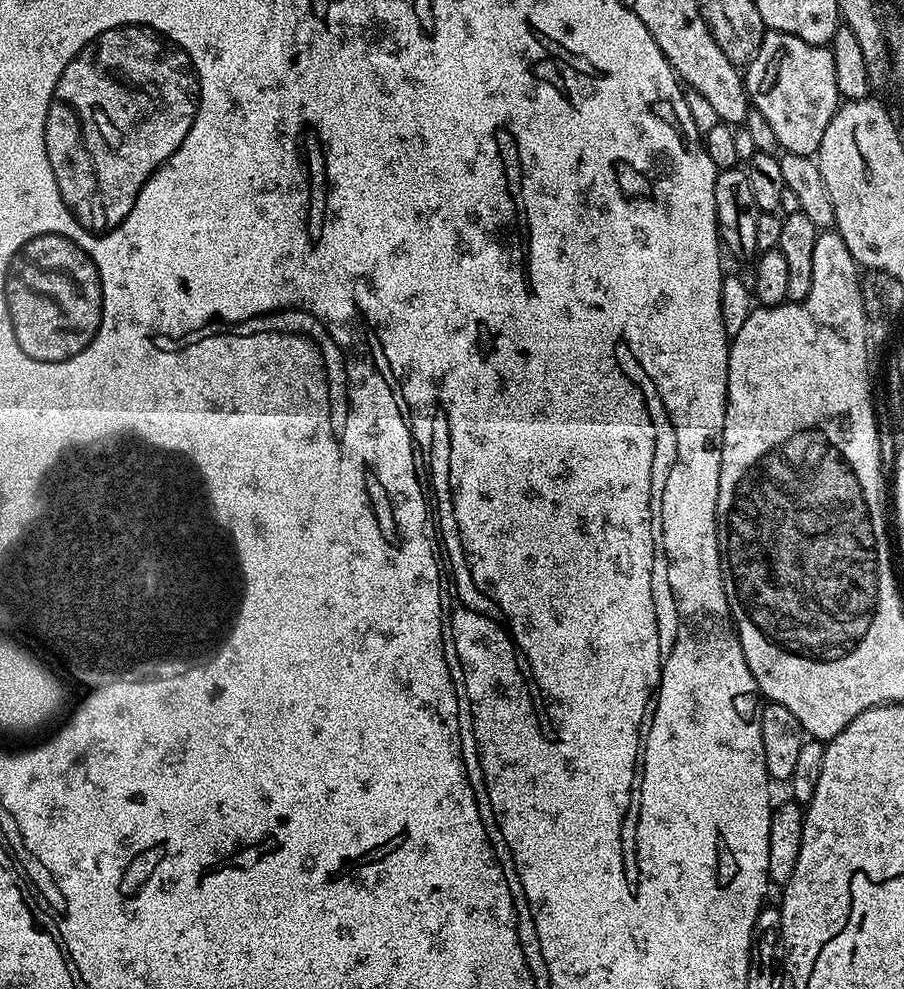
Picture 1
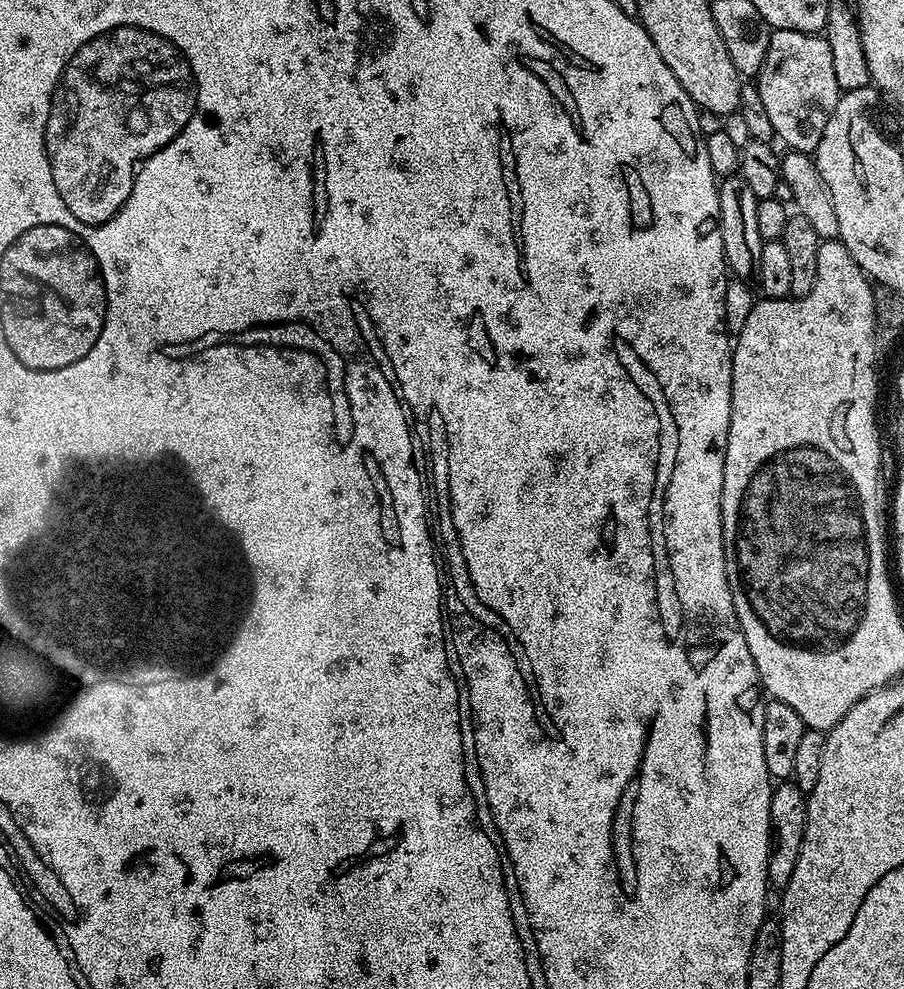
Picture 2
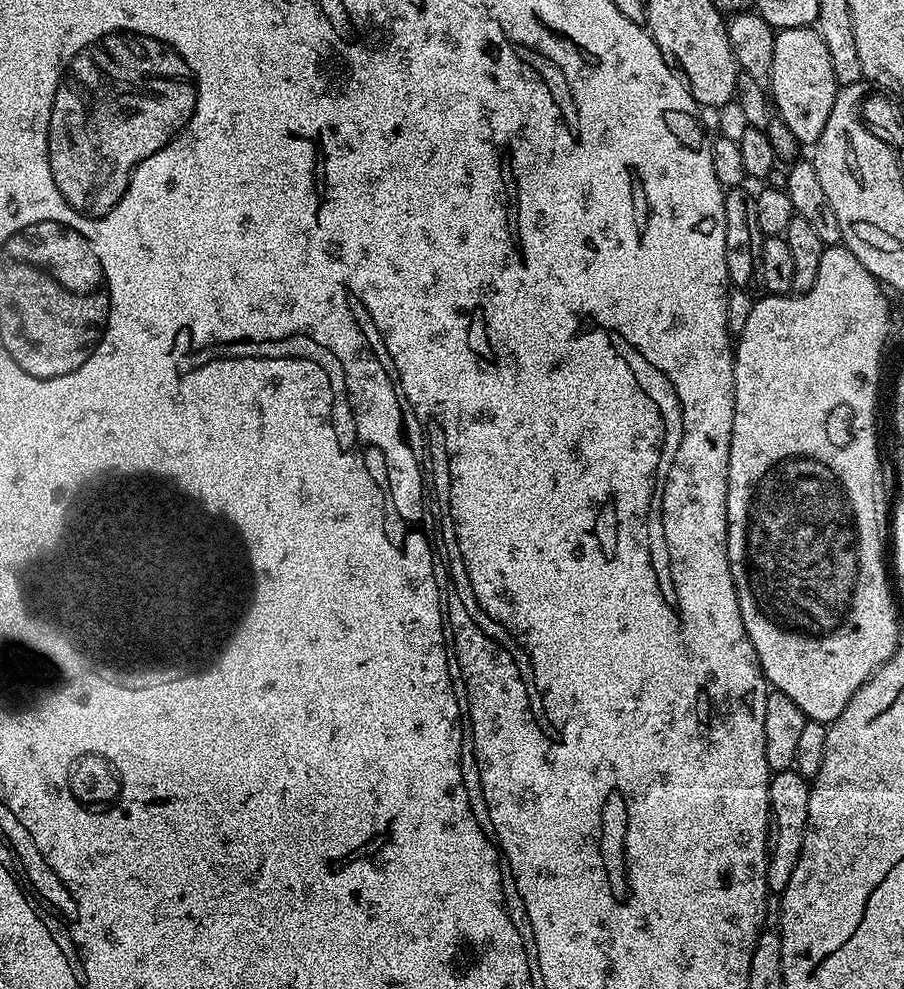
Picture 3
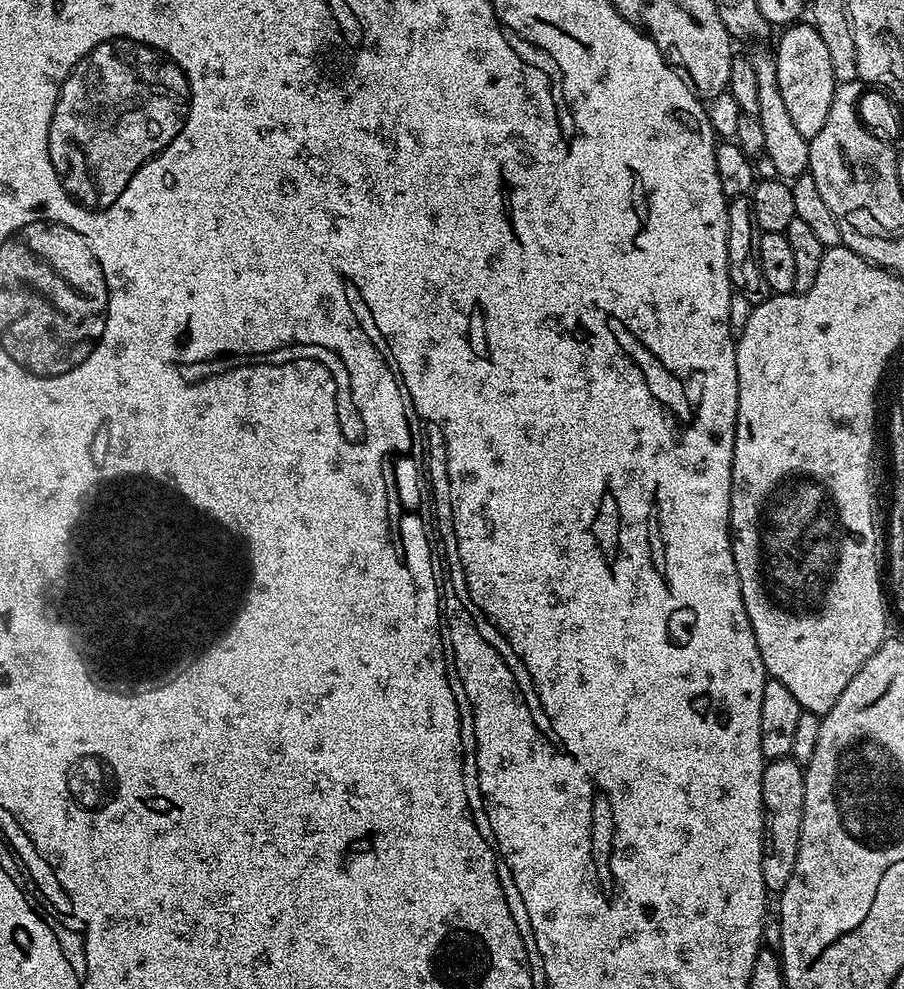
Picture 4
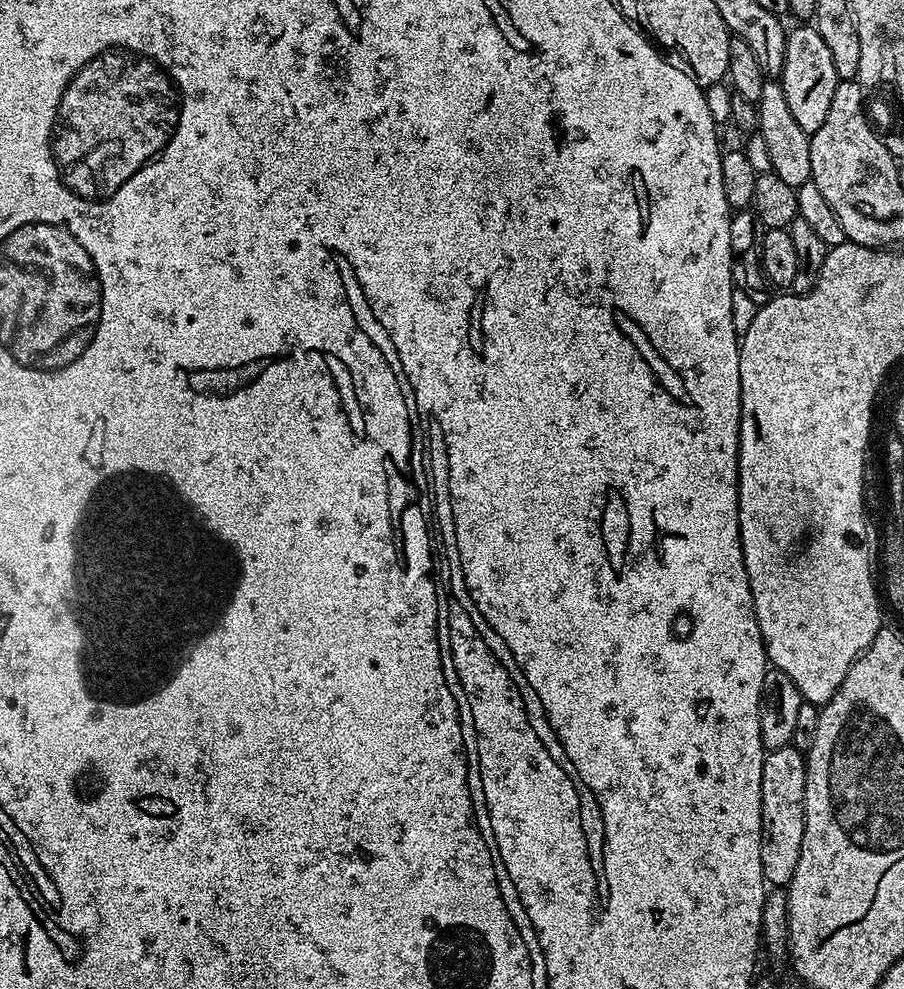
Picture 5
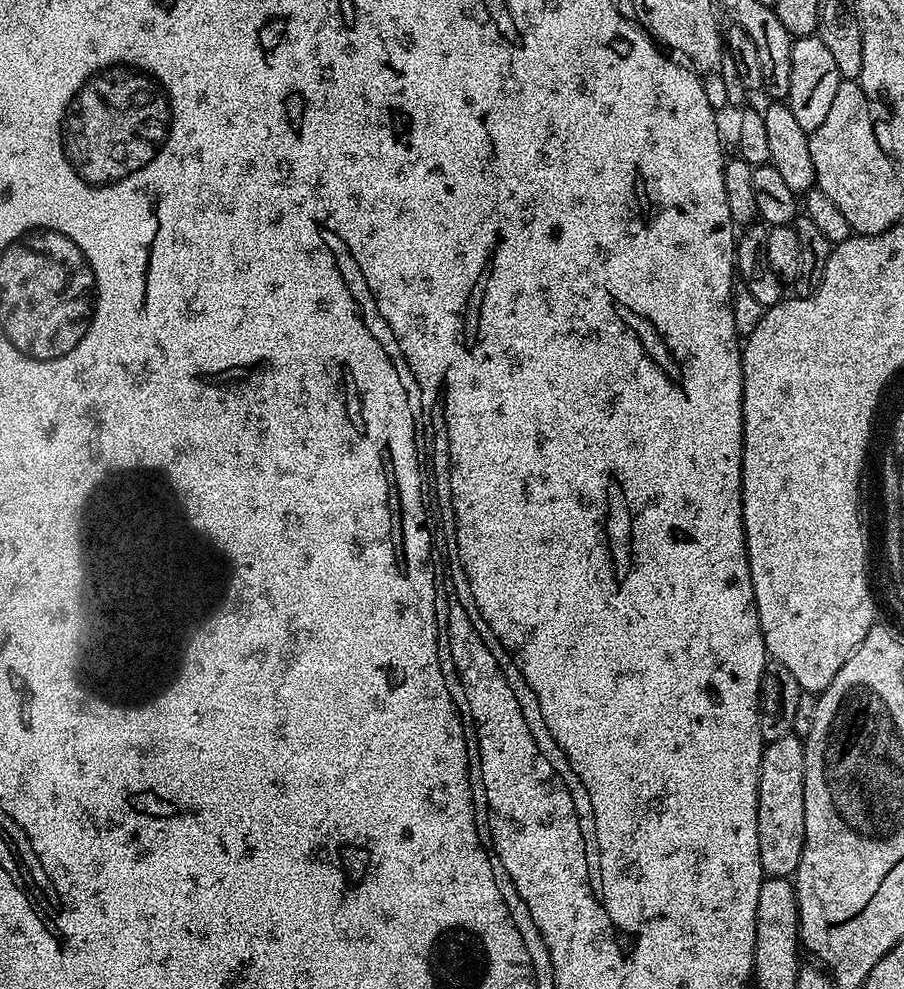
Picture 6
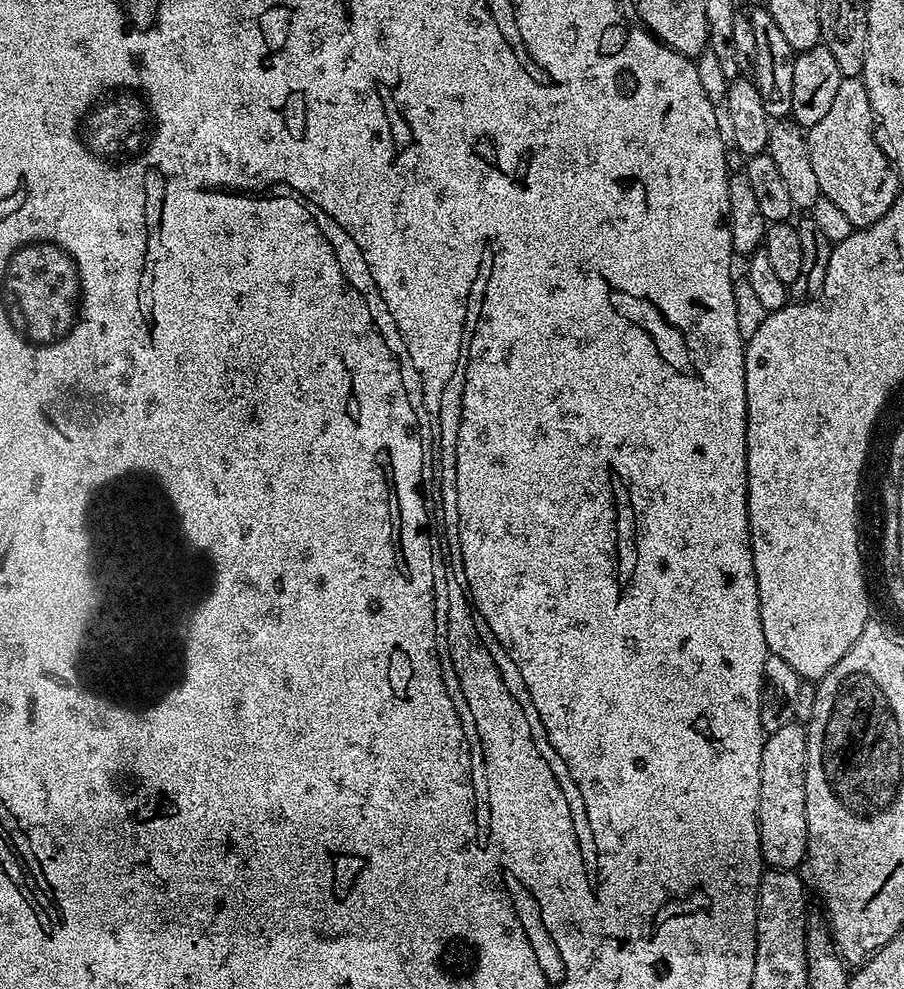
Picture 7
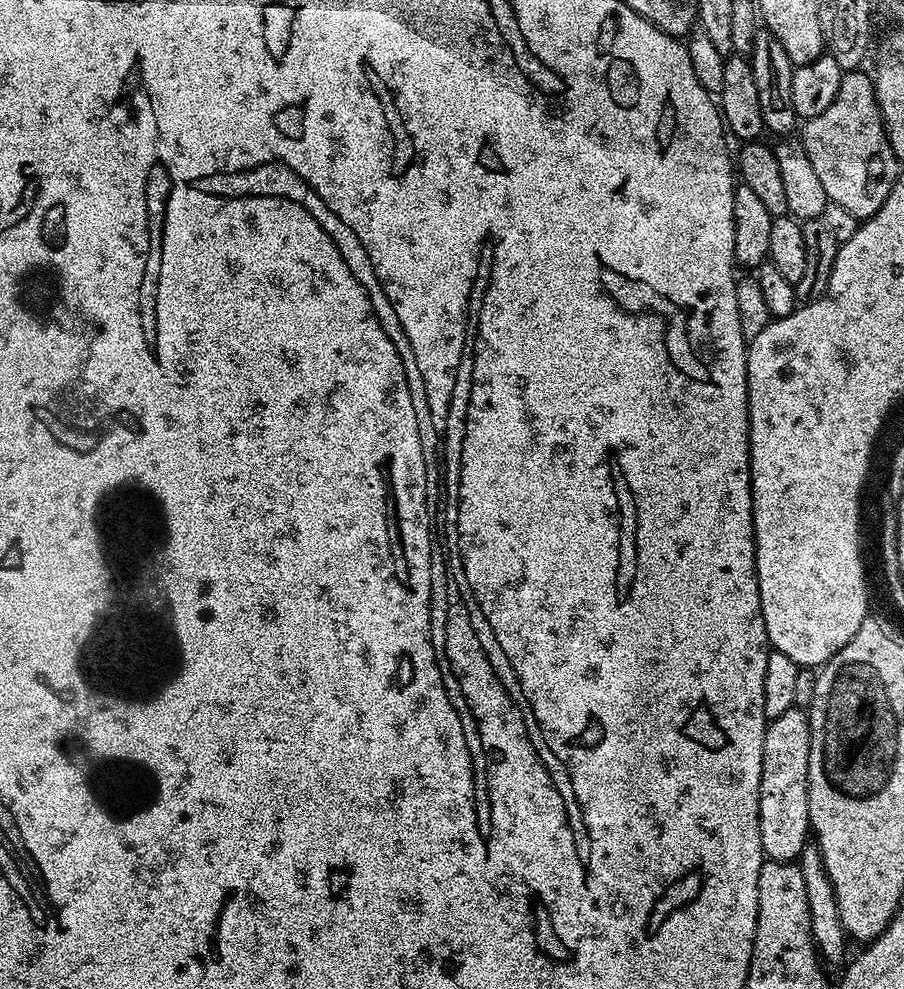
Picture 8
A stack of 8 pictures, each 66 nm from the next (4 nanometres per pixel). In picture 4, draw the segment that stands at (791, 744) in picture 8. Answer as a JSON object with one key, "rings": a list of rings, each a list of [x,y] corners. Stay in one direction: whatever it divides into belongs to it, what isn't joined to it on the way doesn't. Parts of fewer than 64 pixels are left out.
{"rings":[[[791,758],[765,763],[762,774],[762,802],[766,817],[766,854],[762,858],[762,874],[769,893],[779,894],[786,882],[790,882],[790,874],[794,874],[805,798],[804,768],[801,765]]]}

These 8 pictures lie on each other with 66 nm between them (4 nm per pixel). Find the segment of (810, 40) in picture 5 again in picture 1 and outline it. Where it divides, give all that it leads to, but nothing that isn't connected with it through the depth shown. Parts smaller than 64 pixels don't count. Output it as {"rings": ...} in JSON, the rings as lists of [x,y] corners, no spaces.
{"rings":[[[768,30],[762,38],[762,46],[758,46],[758,54],[754,54],[754,58],[743,69],[742,75],[751,107],[756,108],[758,114],[766,118],[766,122],[770,122],[774,135],[778,137],[780,148],[784,152],[815,157],[820,151],[822,134],[826,134],[826,126],[830,126],[830,118],[834,118],[842,100],[838,82],[834,82],[831,47],[802,42],[802,38],[794,38],[794,34]]]}

